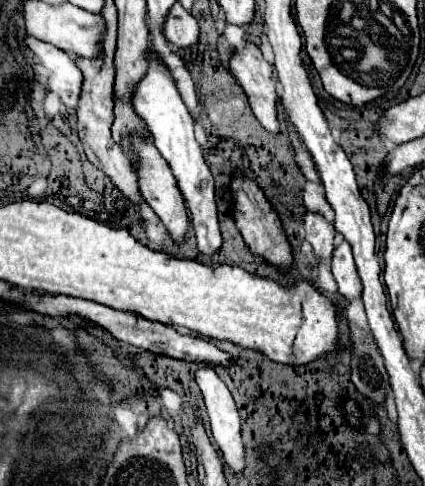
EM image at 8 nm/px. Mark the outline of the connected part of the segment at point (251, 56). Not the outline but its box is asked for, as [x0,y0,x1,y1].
[229,41,279,133]

